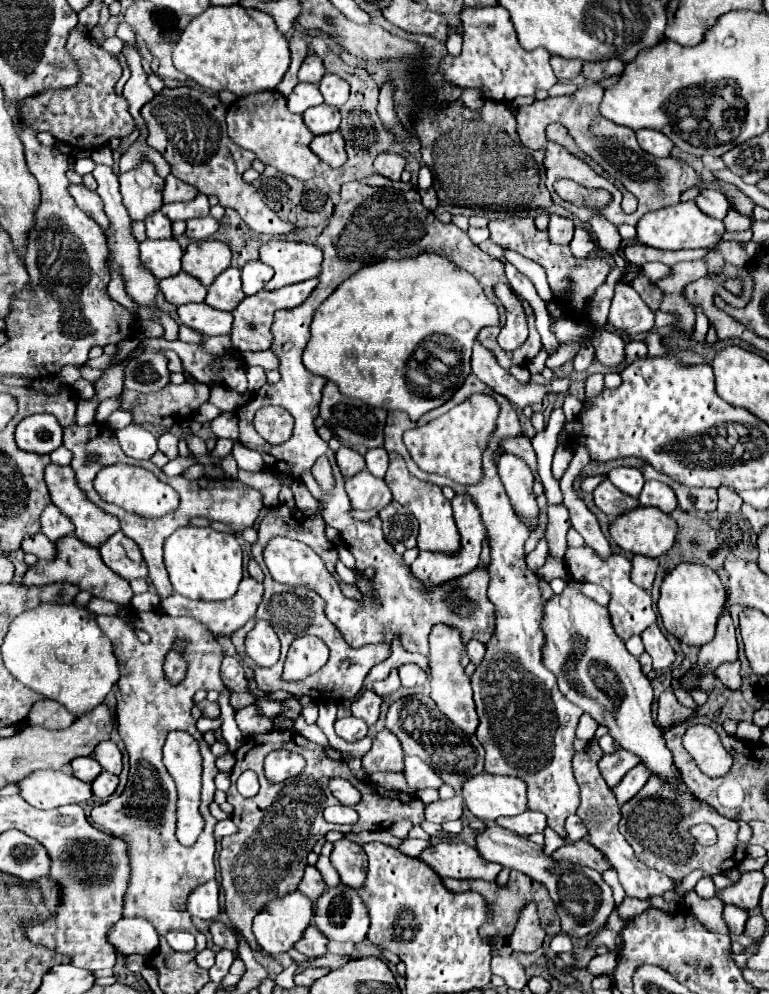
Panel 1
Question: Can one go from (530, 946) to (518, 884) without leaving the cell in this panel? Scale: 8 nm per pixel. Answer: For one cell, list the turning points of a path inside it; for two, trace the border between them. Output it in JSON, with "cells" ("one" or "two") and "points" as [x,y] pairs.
{"cells":"two","points":[[508,941],[518,923],[519,913],[525,905],[531,903],[537,906],[539,921],[547,934],[547,938]]}

